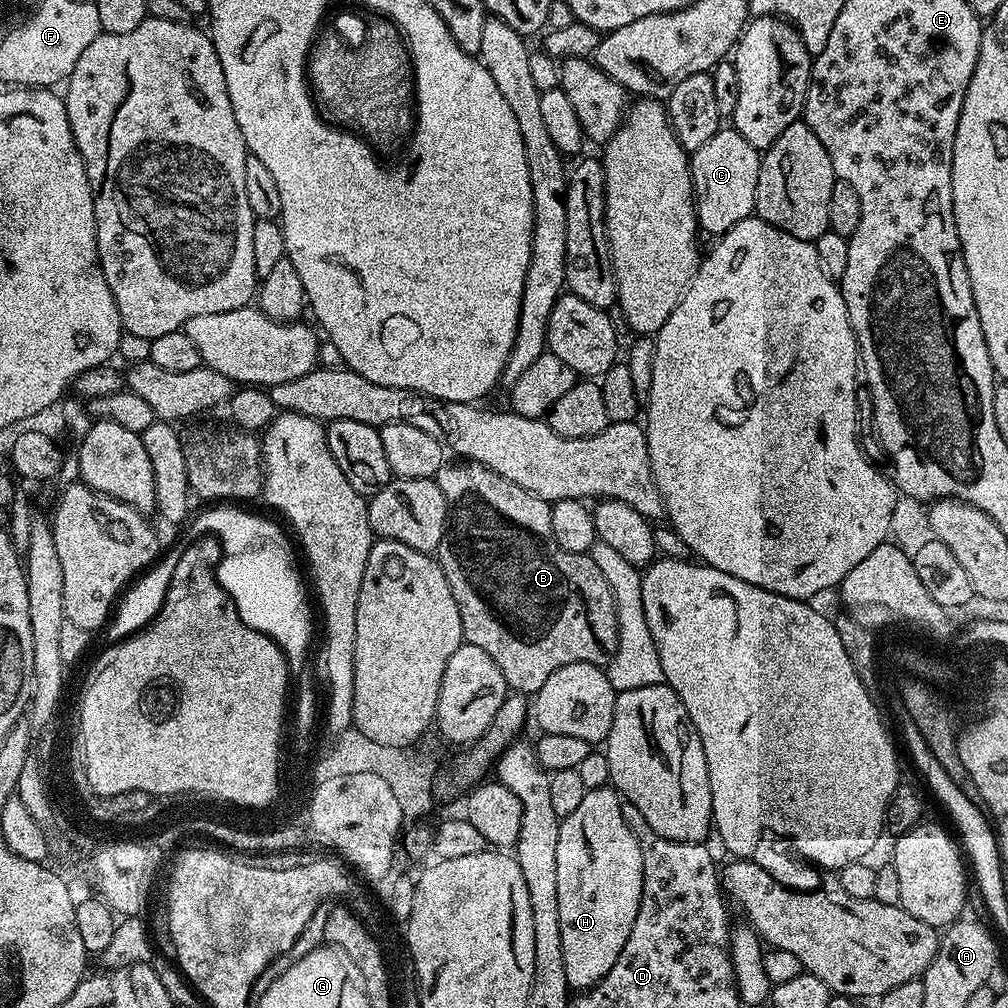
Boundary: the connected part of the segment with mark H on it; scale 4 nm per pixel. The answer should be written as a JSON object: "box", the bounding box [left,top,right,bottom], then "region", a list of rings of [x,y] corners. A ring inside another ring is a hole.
{"box":[558,786,644,990],"region":[[[605,786],[602,788],[589,788],[584,793],[582,803],[574,810],[574,814],[563,817],[560,821],[558,830],[558,922],[562,922],[562,958],[566,966],[566,982],[569,989],[587,990],[593,988],[599,980],[606,978],[618,962],[618,954],[622,954],[622,946],[626,946],[626,938],[630,938],[630,930],[634,930],[634,918],[638,918],[638,906],[642,902],[644,893],[644,849],[641,841],[636,840],[632,833],[632,828],[628,825],[628,820],[624,817],[625,805],[622,803],[622,797],[615,788]]]}

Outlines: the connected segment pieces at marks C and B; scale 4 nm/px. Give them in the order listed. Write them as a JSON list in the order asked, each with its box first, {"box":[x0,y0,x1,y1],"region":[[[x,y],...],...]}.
[{"box":[691,126,761,238],"region":[[[722,126],[691,153],[692,193],[696,196],[696,222],[701,233],[719,238],[756,210],[761,149],[750,146],[731,126]]]},{"box":[434,458,618,694],"region":[[[463,458],[457,459],[455,462],[457,464],[445,462],[434,477],[438,490],[442,490],[442,498],[446,498],[446,510],[448,511],[448,524],[444,528],[444,537],[434,556],[439,560],[440,568],[446,574],[446,582],[452,591],[458,614],[462,620],[465,641],[474,646],[482,646],[482,650],[486,650],[486,654],[490,654],[490,658],[494,658],[498,670],[502,670],[509,689],[515,690],[517,693],[535,694],[542,686],[542,682],[546,682],[546,678],[550,678],[550,674],[554,674],[554,670],[558,670],[562,666],[570,666],[574,662],[607,665],[618,646],[616,599],[602,570],[598,570],[591,555],[582,552],[564,552],[562,546],[558,546],[558,542],[554,538],[554,530],[550,526],[552,504],[549,501],[532,492],[522,490],[522,486],[502,478],[496,472],[491,472],[485,464],[477,464]]]}]

